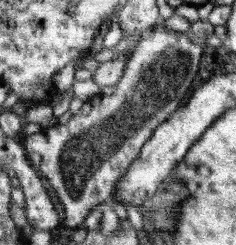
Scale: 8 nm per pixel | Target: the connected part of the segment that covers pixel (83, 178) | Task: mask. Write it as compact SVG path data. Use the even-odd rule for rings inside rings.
M160 21L154 27L149 29L148 32L142 34L140 41L136 42L136 45L129 51L128 60L125 63L122 78L120 78L118 83L115 84L116 92L110 95L104 94L90 97L87 101L83 102L82 107L78 110L78 112L76 112L76 115L70 117L70 121L67 124L59 125L54 122L51 125L46 125L40 132L34 133L23 140L23 146L27 154L29 152L38 152L41 156L39 172L44 178L46 178L46 180L48 180L48 182L50 182L52 188L54 188L54 192L58 194L60 204L64 206L64 226L66 226L66 228L80 228L80 226L84 224L86 216L92 212L92 208L94 208L94 206L98 206L100 202L108 201L110 197L113 196L114 191L116 191L116 183L120 182L120 177L126 175L128 167L135 162L136 158L139 158L143 144L151 138L155 132L155 129L160 127L160 124L163 124L166 120L168 120L168 118L172 115L172 112L174 112L178 106L182 106L182 100L186 98L186 94L188 94L188 90L190 90L190 86L192 86L192 82L194 82L194 78L196 78L198 70L200 70L198 66L200 66L202 52L204 52L204 48L202 48L202 46L194 46L194 42L190 40L186 32L183 33L170 30L170 28L167 28L164 23Z

